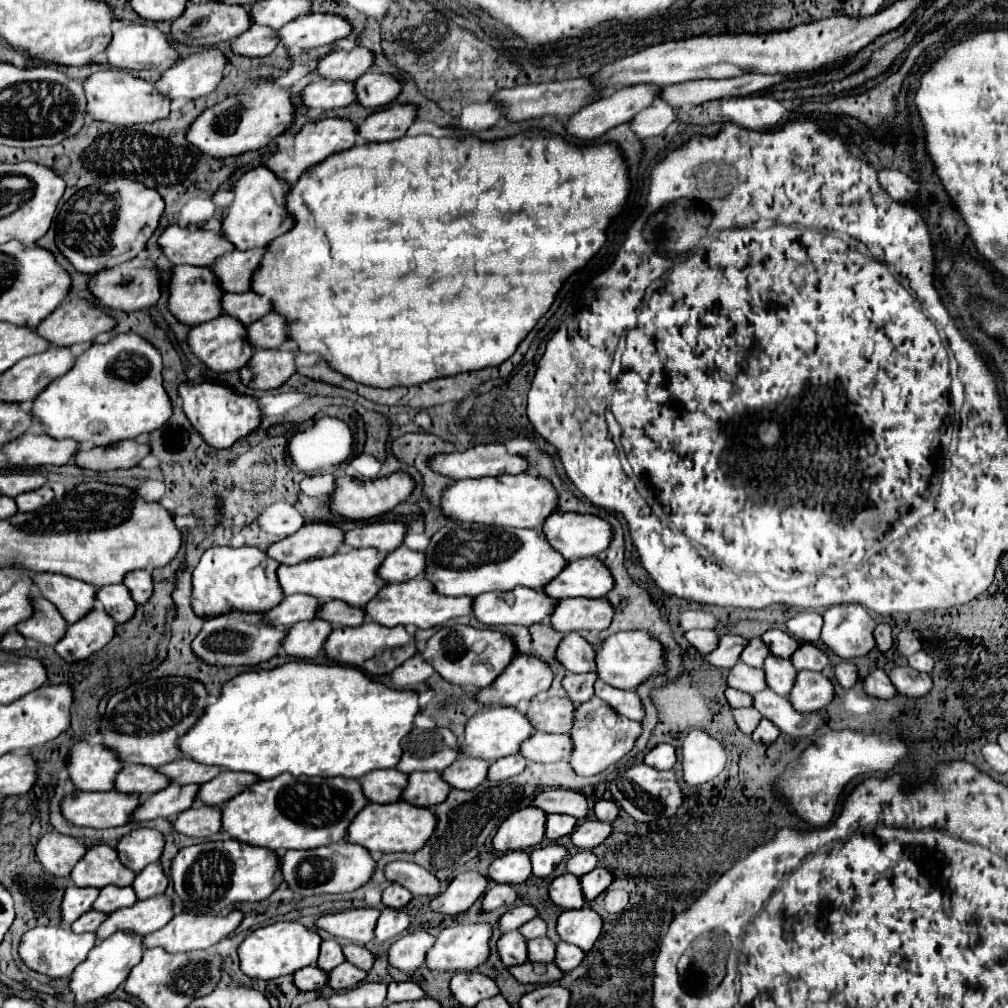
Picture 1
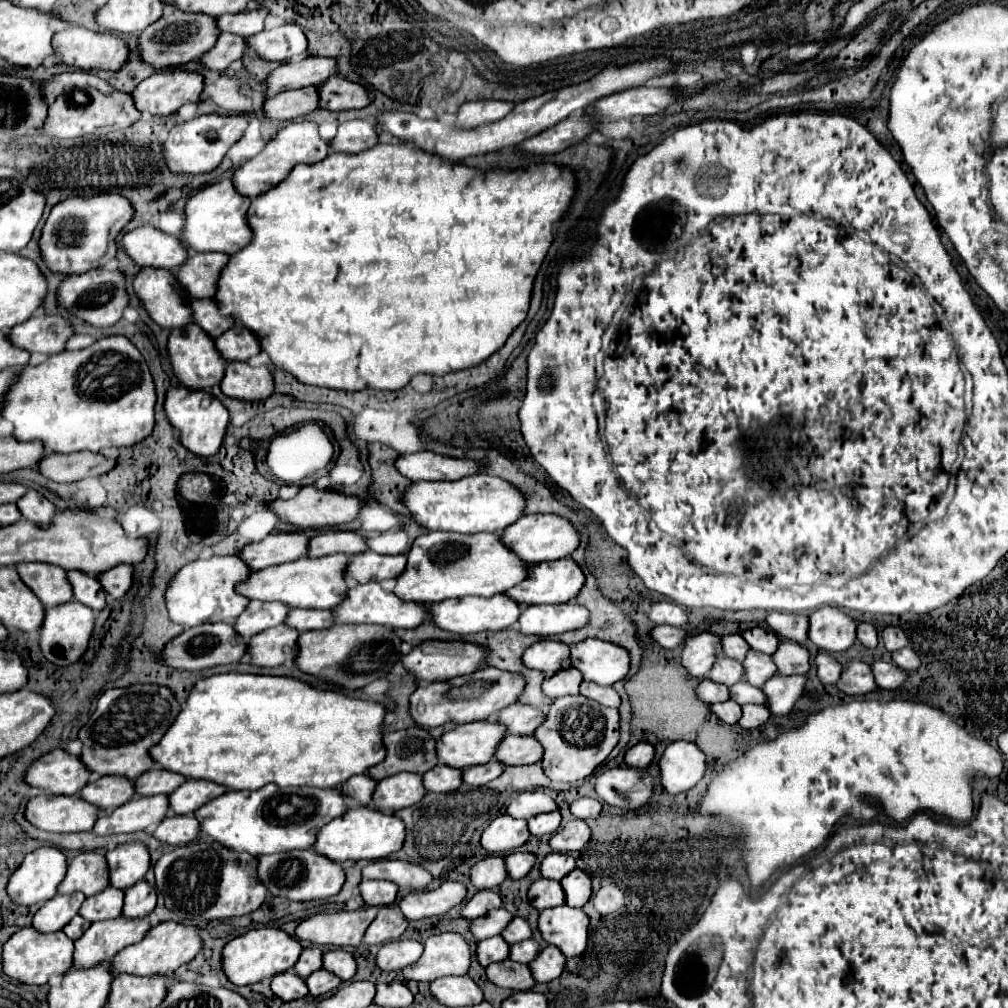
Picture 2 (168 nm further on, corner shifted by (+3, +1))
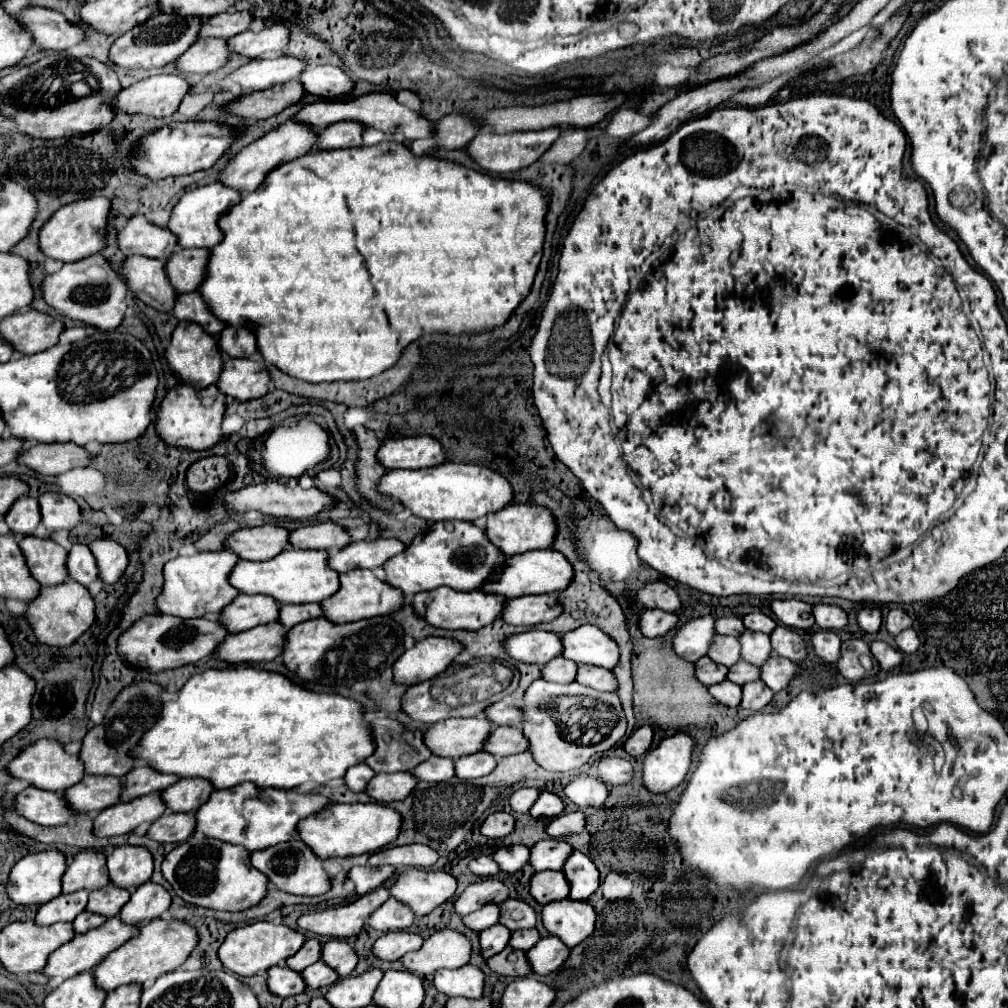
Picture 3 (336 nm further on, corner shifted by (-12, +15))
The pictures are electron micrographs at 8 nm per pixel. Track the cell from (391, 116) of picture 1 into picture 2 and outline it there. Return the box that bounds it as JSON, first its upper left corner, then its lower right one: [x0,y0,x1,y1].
[329,120,379,154]

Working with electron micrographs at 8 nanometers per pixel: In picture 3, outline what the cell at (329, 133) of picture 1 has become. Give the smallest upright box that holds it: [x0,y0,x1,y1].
[220,120,318,192]

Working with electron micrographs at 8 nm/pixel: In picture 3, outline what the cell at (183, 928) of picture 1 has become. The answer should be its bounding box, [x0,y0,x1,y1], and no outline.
[94,918,200,992]

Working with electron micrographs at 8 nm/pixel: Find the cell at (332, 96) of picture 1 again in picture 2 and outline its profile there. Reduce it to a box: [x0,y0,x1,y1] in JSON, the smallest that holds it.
[263,86,317,120]

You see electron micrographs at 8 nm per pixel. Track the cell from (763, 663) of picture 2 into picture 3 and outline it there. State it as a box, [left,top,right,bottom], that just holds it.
[738,630,772,666]

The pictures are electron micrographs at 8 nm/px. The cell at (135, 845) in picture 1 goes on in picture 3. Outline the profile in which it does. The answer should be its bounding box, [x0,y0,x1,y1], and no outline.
[108,846,154,890]

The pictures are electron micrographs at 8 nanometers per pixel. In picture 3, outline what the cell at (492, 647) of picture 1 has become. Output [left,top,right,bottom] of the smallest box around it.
[394,638,464,686]

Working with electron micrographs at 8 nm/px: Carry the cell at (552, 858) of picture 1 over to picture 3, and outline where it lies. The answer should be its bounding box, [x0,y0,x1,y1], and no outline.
[494,844,530,874]

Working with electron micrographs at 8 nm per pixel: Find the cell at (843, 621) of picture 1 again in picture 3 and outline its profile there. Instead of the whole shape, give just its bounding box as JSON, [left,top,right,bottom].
[814,604,848,630]

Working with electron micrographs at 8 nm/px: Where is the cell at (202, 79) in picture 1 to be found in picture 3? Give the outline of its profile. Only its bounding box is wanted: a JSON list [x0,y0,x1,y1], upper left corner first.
[116,74,190,118]

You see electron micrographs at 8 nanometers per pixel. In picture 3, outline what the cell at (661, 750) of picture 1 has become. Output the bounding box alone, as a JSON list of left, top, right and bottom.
[624,726,654,756]

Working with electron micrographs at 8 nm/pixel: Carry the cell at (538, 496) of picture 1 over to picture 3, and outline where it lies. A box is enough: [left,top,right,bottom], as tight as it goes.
[378,462,514,522]

